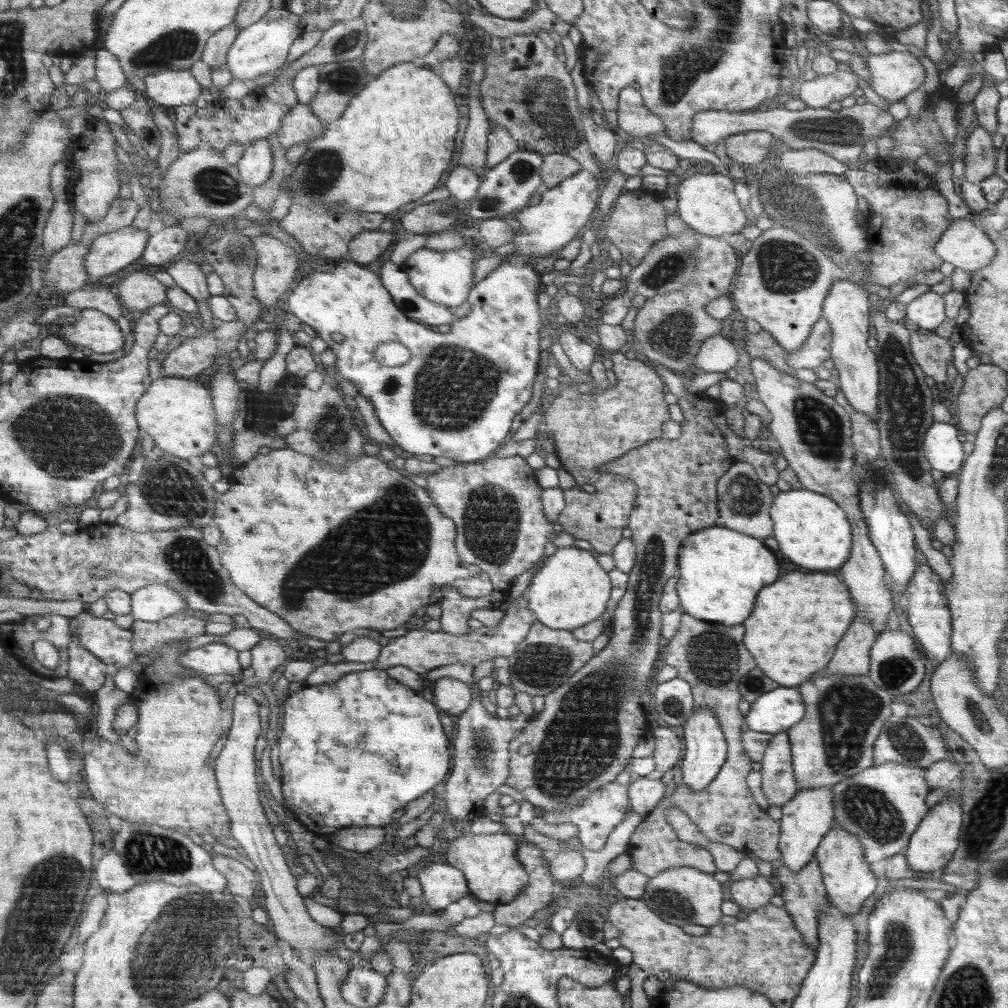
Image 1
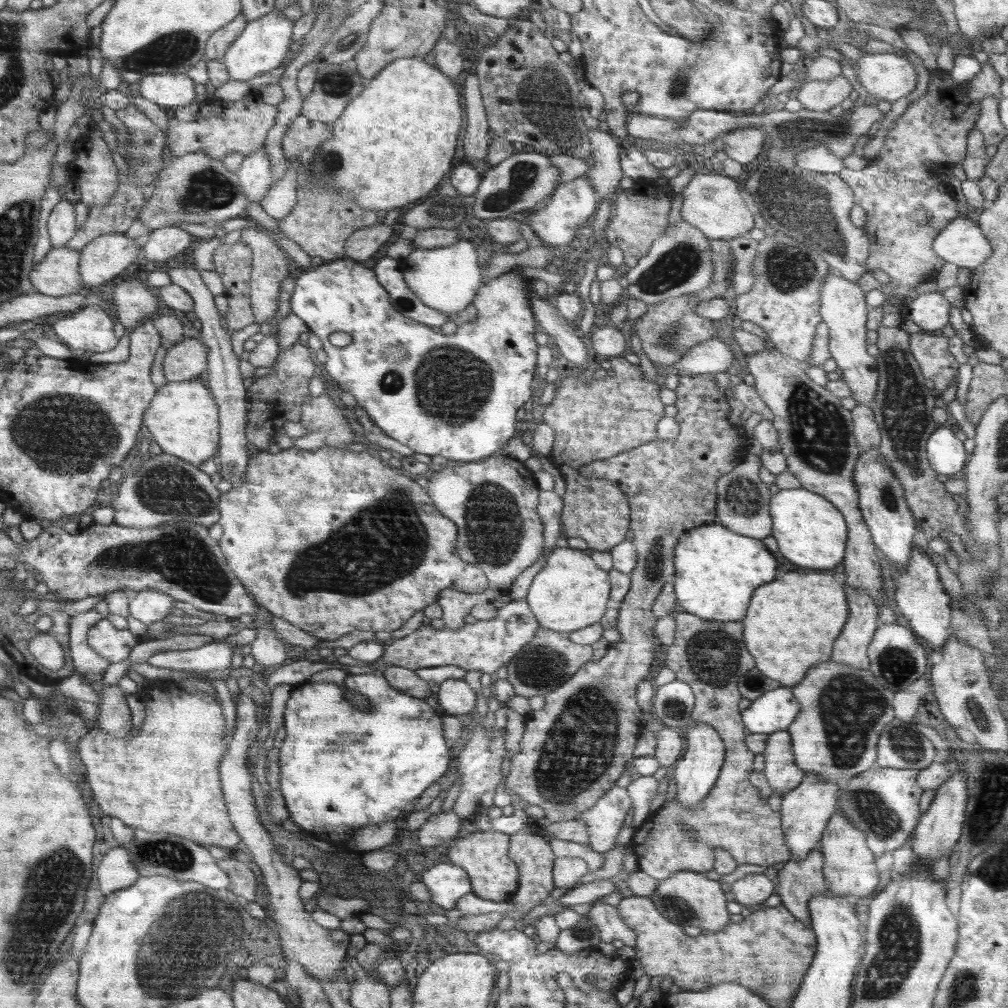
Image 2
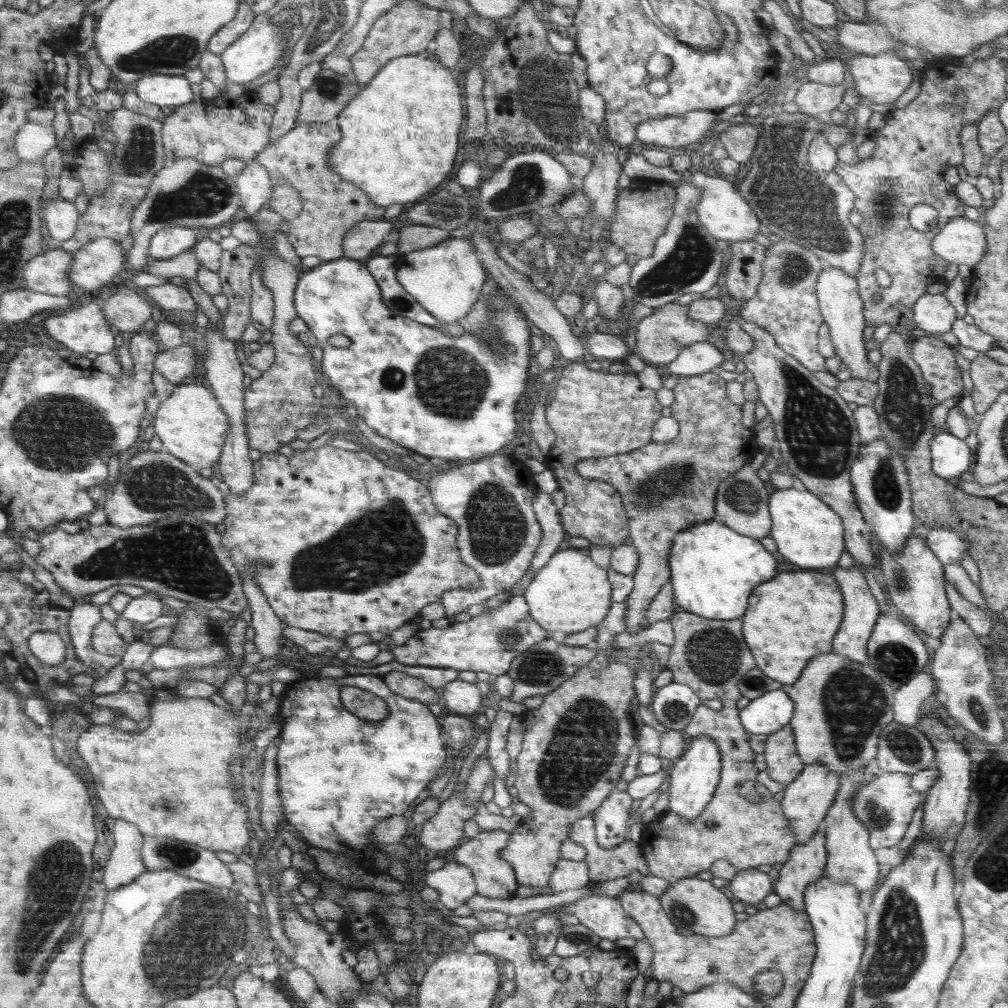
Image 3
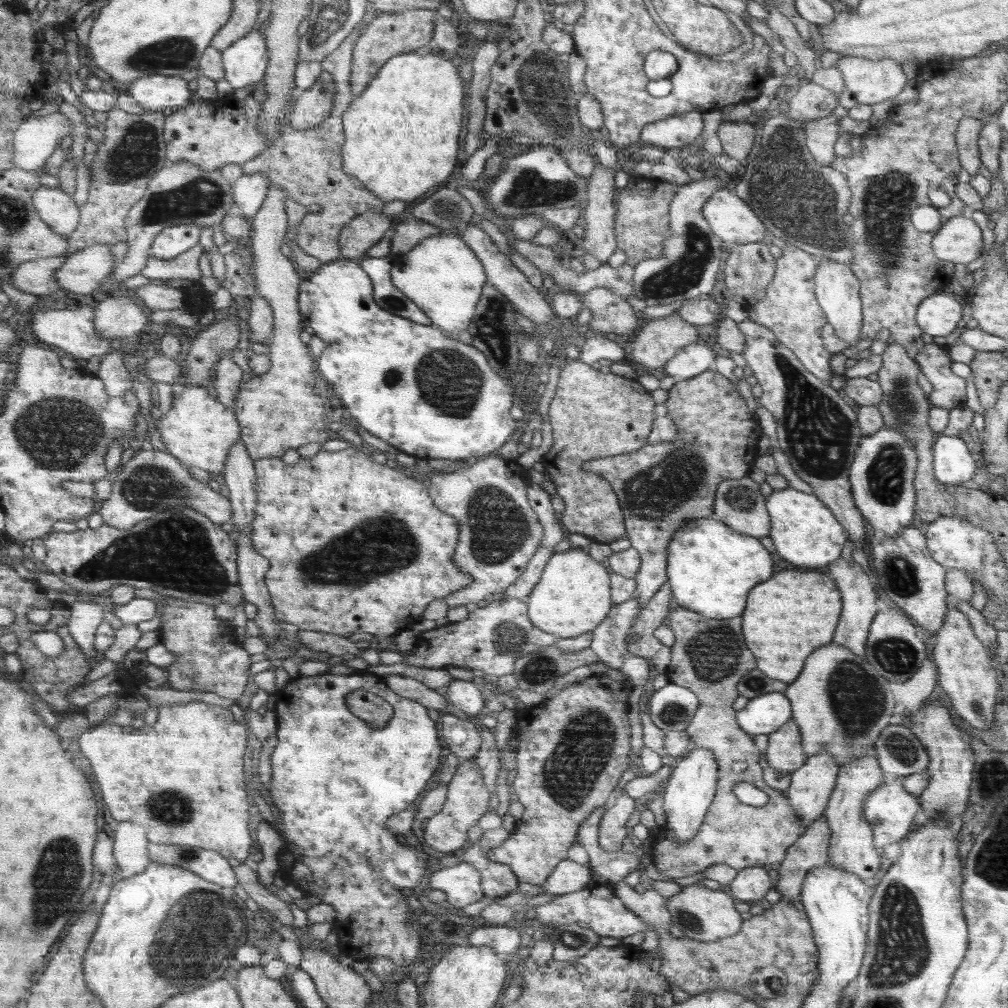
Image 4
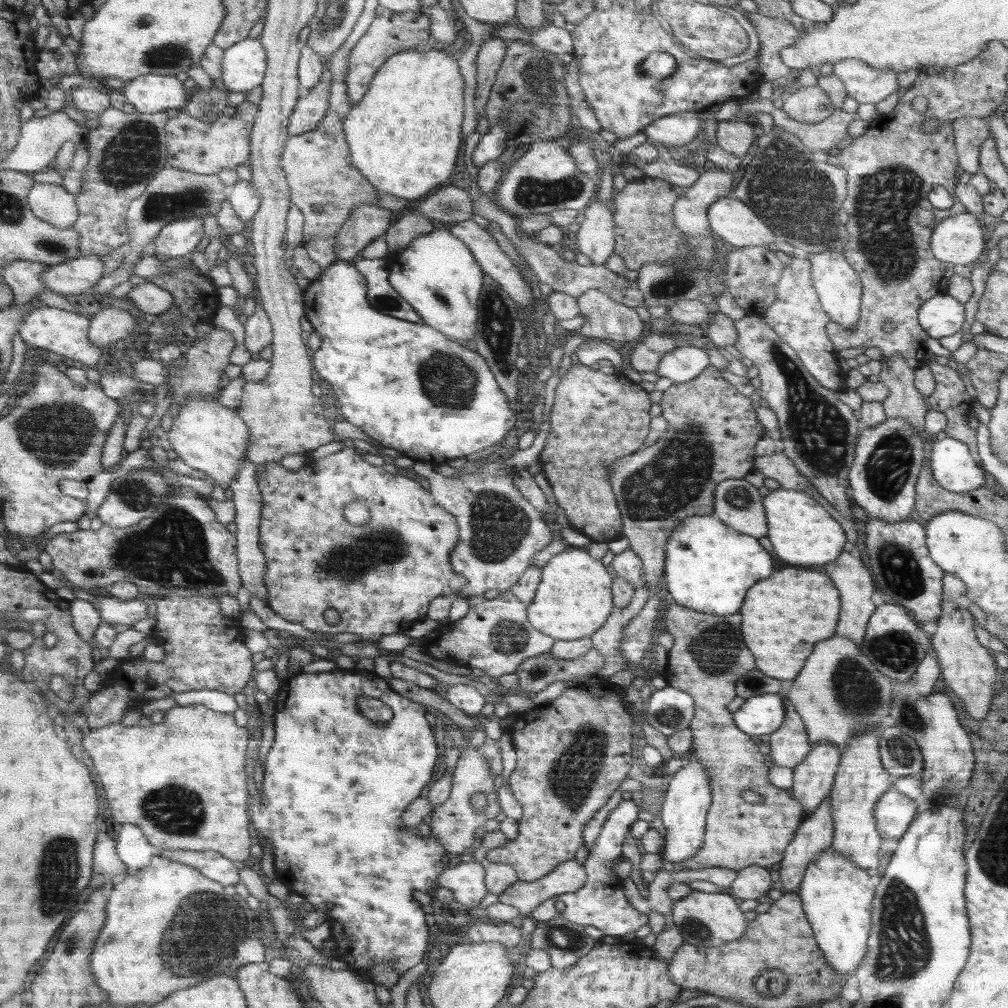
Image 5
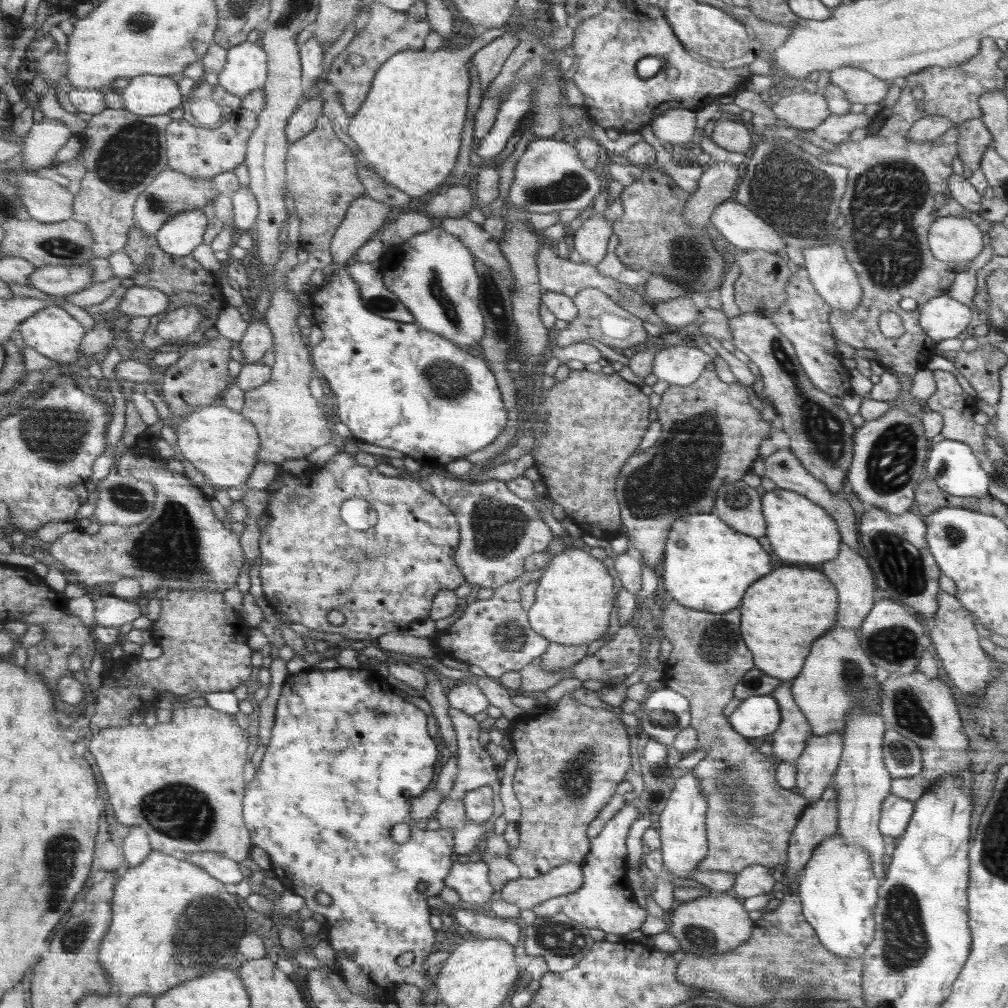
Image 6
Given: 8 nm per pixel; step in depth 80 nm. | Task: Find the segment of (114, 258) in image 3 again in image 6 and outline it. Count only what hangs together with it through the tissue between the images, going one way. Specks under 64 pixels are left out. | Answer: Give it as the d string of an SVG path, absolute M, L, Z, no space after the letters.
M83 262L80 266L54 266L37 267L27 278L27 284L38 288L48 295L66 297L82 290L92 280L90 264Z

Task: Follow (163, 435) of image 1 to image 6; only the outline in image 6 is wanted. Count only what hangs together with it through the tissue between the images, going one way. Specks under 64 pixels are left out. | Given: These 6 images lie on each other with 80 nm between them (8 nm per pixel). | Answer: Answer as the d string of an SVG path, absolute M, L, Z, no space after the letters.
M221 402L202 407L186 418L180 419L176 430L178 448L195 471L199 471L214 488L242 487L250 478L255 463L259 462L260 435L244 415L226 408Z

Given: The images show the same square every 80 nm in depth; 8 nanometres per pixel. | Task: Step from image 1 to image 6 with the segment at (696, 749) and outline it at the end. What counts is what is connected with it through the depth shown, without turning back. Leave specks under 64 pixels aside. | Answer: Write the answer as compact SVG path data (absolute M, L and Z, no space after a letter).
M689 771L686 775L678 777L673 781L673 791L667 800L664 811L660 814L660 848L663 866L666 867L674 877L688 879L694 874L697 866L708 854L708 834L705 823L709 811L708 798L705 798L704 791L701 790L700 779L697 775Z

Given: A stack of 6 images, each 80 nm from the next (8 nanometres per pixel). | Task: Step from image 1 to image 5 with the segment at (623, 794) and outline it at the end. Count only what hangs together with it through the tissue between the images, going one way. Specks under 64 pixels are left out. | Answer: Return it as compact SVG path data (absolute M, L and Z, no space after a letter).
M624 799L606 819L602 826L602 831L585 860L583 867L587 873L587 880L581 890L572 893L559 894L539 904L530 912L530 916L537 921L544 921L546 924L565 923L585 926L595 926L602 930L604 936L614 936L620 940L625 940L625 936L630 932L636 932L638 928L648 924L648 915L636 910L625 897L622 890L622 880L608 872L608 868L614 864L614 860L622 854L622 844L628 834L628 828L632 822L636 823L638 818L638 808L632 799Z

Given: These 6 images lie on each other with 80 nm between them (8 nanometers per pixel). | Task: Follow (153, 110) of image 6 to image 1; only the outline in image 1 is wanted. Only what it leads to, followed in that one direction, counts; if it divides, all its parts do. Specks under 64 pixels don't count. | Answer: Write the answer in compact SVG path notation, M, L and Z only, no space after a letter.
M190 69L166 70L144 79L146 89L141 97L150 98L160 107L177 107L194 104L194 100L202 94L202 87Z

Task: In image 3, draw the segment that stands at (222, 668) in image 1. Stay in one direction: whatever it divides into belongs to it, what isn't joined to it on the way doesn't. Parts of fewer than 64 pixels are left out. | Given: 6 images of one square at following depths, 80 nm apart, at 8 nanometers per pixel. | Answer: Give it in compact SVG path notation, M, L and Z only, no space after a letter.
M213 644L200 650L182 650L168 645L156 647L147 659L147 666L142 668L143 673L150 672L154 668L170 670L170 668L196 668L217 666L225 659L228 645Z

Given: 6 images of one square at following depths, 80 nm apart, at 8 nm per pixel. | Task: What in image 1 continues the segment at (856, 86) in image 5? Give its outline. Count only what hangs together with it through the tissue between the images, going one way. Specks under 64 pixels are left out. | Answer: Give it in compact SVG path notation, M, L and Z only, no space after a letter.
M893 50L888 54L870 55L867 68L870 71L870 88L890 104L917 90L926 78L924 67L909 52Z

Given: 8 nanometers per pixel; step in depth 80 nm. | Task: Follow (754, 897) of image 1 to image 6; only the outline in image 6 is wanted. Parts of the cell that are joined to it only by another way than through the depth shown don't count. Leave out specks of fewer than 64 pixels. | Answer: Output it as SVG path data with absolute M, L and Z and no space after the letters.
M750 865L734 874L732 892L742 898L757 897L759 894L772 892L774 878L772 872L762 865Z

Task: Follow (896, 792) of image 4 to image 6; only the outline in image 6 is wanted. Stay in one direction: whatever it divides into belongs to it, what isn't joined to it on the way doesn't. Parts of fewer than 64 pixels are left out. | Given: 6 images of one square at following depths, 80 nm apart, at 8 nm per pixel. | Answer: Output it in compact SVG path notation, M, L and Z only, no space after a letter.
M889 794L880 808L879 830L883 836L899 838L914 814L914 802Z

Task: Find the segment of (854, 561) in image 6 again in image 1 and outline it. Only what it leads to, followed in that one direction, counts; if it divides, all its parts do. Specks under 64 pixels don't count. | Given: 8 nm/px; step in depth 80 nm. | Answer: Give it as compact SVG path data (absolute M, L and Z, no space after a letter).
M856 616L850 628L846 630L846 638L838 642L838 654L834 654L834 662L830 662L830 675L863 675L869 671L869 652L877 632L866 618Z

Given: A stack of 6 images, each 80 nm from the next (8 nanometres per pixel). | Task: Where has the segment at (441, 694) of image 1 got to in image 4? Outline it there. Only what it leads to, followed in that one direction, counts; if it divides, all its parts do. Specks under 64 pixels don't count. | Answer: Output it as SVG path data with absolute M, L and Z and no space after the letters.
M455 679L443 689L445 698L462 716L478 719L484 706L484 699L478 685L472 681Z

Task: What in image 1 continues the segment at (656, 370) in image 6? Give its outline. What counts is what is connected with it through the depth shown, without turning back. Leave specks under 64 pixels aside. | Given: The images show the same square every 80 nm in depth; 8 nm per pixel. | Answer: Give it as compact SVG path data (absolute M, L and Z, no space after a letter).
M718 334L704 343L694 366L706 373L734 373L739 360L740 355L732 342Z

